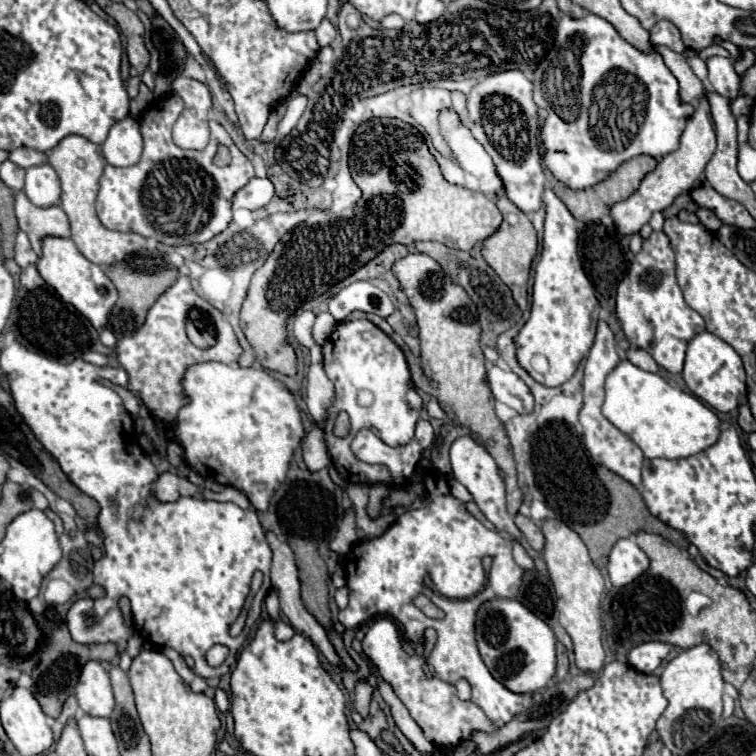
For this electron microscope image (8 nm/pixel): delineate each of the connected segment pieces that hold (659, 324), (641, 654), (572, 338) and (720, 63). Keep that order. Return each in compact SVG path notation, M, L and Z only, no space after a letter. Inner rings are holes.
M653 232L647 240L643 240L643 248L635 256L629 274L619 282L615 316L633 346L647 350L655 362L671 374L679 374L683 370L687 344L693 336L705 330L705 320L699 312L687 306L681 288L677 286L675 254L663 232Z
M641 642L629 650L629 664L643 674L651 674L669 656L671 650L673 646L665 642Z
M551 188L543 194L545 200L545 234L543 252L535 268L531 318L517 336L519 364L543 386L561 386L577 370L581 358L589 352L595 340L597 320L593 308L597 306L593 284L589 282L583 262L579 258L579 232L573 214L553 194ZM539 360L547 360L547 368L539 368Z
M711 56L707 60L707 70L709 70L709 86L711 90L735 100L739 94L739 74L733 68L733 62L723 56Z

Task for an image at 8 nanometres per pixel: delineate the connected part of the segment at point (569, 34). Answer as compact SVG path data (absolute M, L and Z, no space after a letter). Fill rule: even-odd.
M587 12L583 18L579 20L573 20L569 16L563 16L559 20L559 26L557 26L557 36L555 36L555 46L549 54L549 58L531 74L531 82L535 86L535 104L539 108L549 108L549 116L541 128L541 140L543 140L543 148L545 148L545 154L543 154L543 160L547 164L547 168L553 172L553 176L561 182L565 182L569 188L575 188L575 190L583 190L583 188L589 188L589 186L595 186L597 182L605 180L621 162L633 158L633 156L639 156L639 154L649 154L653 158L663 158L665 154L673 152L677 146L679 146L679 136L689 120L689 116L693 114L693 106L691 104L681 104L679 102L679 84L675 80L675 76L667 70L667 66L663 64L661 56L659 54L643 54L639 52L637 48L633 48L631 44L627 44L619 32L603 18Z

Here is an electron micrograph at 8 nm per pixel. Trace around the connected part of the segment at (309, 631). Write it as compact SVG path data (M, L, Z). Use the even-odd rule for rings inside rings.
M267 532L267 542L273 550L273 564L271 564L271 588L277 590L279 594L279 602L281 602L281 612L289 618L291 626L297 630L297 632L303 632L307 638L311 638L311 642L325 654L325 658L331 662L331 664L339 664L339 656L335 654L323 626L305 610L303 602L301 602L301 590L299 590L299 578L297 578L297 566L295 566L295 558L293 558L293 550L289 548L289 544L281 542L273 532Z

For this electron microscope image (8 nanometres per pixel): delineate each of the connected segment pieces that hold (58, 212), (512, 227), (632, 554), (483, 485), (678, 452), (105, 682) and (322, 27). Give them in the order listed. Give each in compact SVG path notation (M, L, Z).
M19 192L15 196L15 216L19 220L19 228L29 236L37 256L41 256L41 242L45 236L69 238L69 218L61 206L39 208Z
M497 196L495 204L499 206L499 210L503 214L503 222L497 228L497 232L491 234L483 242L483 258L497 272L497 276L511 288L511 292L513 292L515 302L519 304L519 308L525 310L527 308L527 280L529 280L529 270L531 270L533 256L537 252L537 232L535 232L531 220L515 204L511 204L505 196Z
M623 538L613 546L613 550L609 554L607 572L609 572L611 584L615 588L623 588L623 586L631 584L647 568L649 568L649 558L637 546L637 542L633 538Z
M459 436L451 446L451 468L453 468L453 478L457 478L473 494L473 500L477 502L481 512L487 516L487 520L491 520L499 530L505 530L505 532L513 534L519 540L521 532L519 532L519 528L515 528L513 516L507 512L505 482L499 474L499 468L495 464L493 456L475 438Z
M621 360L615 370L607 376L605 382L605 404L603 404L603 414L627 436L631 436L635 440L635 444L639 444L639 448L643 450L645 458L687 458L693 456L709 446L713 446L721 434L719 428L719 418L717 414L703 404L695 394L683 392L681 388L669 384L663 376L653 374L653 372L645 372L641 368L637 368L635 364L631 364L629 360Z
M89 660L83 666L75 688L75 696L85 714L101 716L101 718L111 716L115 698L111 692L109 674L97 660Z
M325 18L325 20L319 24L319 28L315 30L315 34L317 34L317 40L319 40L321 46L329 46L329 44L333 42L337 30L335 30L335 26Z

